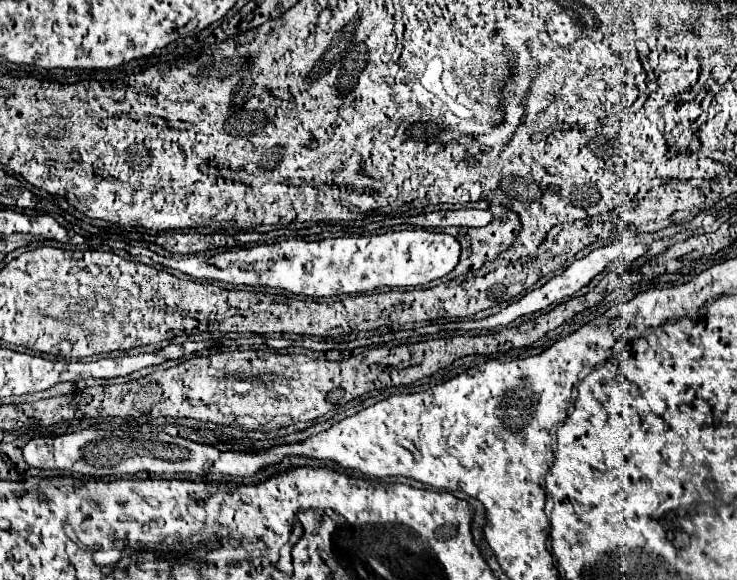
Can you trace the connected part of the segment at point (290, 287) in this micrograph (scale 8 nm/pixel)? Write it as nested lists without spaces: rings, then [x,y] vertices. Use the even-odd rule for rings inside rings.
[[[407,229],[407,231],[389,231],[380,235],[360,235],[360,236],[342,236],[337,238],[329,238],[321,241],[305,241],[303,239],[287,239],[283,241],[277,241],[273,245],[257,245],[257,247],[242,247],[240,249],[232,248],[228,249],[219,255],[213,255],[213,257],[189,257],[185,263],[185,271],[187,275],[195,277],[195,279],[217,279],[217,281],[223,281],[223,283],[229,283],[229,285],[265,285],[265,287],[277,287],[277,289],[285,289],[285,291],[291,291],[291,293],[297,293],[297,295],[307,295],[307,297],[335,297],[335,295],[351,295],[351,293],[365,293],[365,291],[373,291],[373,289],[379,289],[379,287],[421,287],[433,279],[439,279],[447,273],[451,273],[455,269],[455,265],[459,263],[459,255],[461,255],[461,245],[459,241],[453,237],[453,235],[447,235],[447,233],[439,233],[439,231],[425,231],[425,229]],[[209,265],[209,273],[205,275],[201,269]]]

